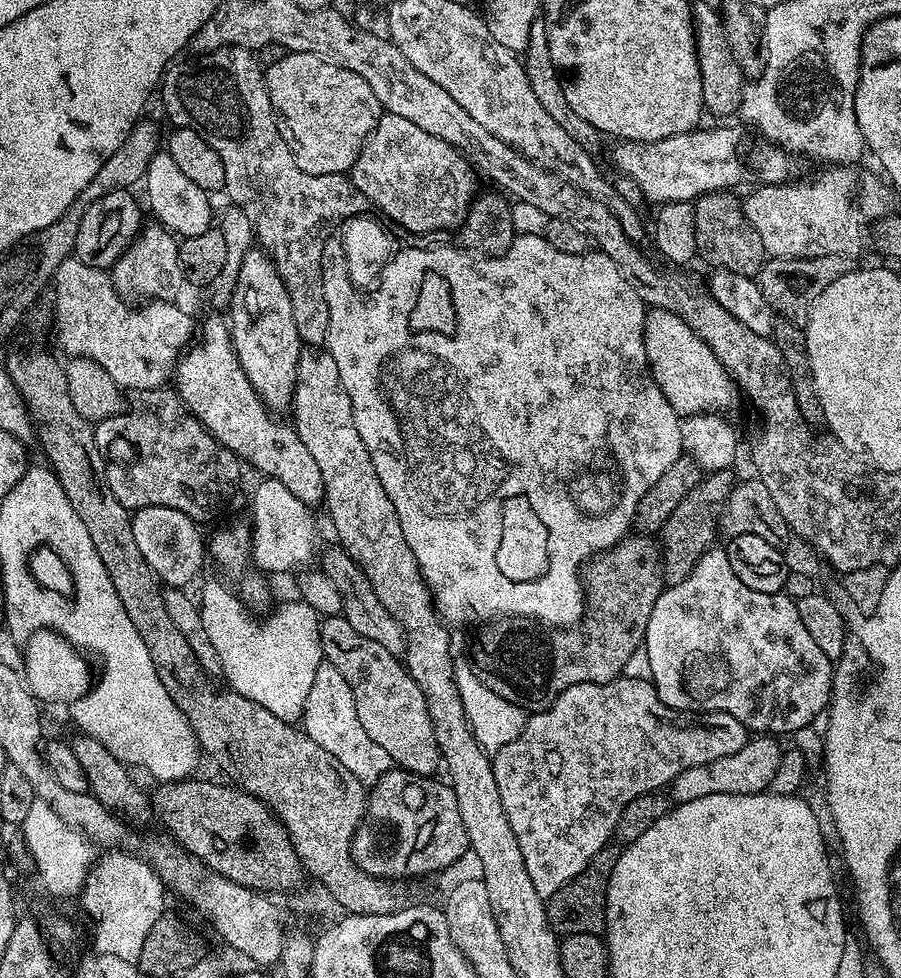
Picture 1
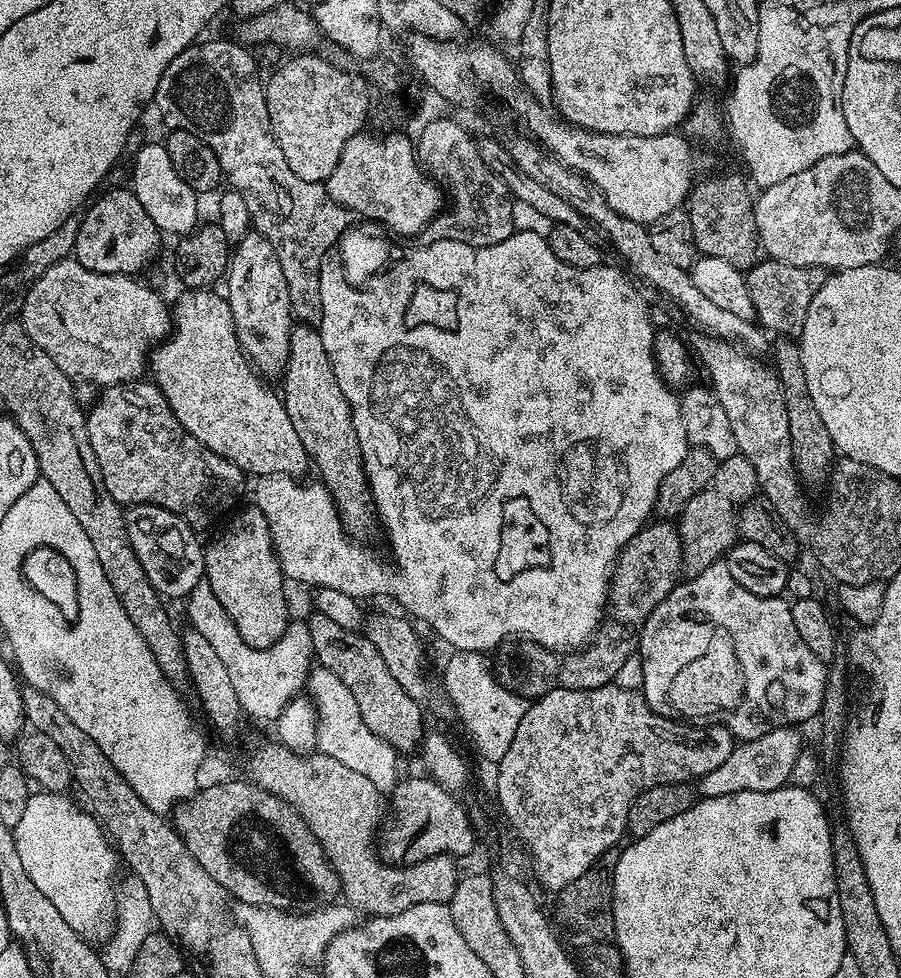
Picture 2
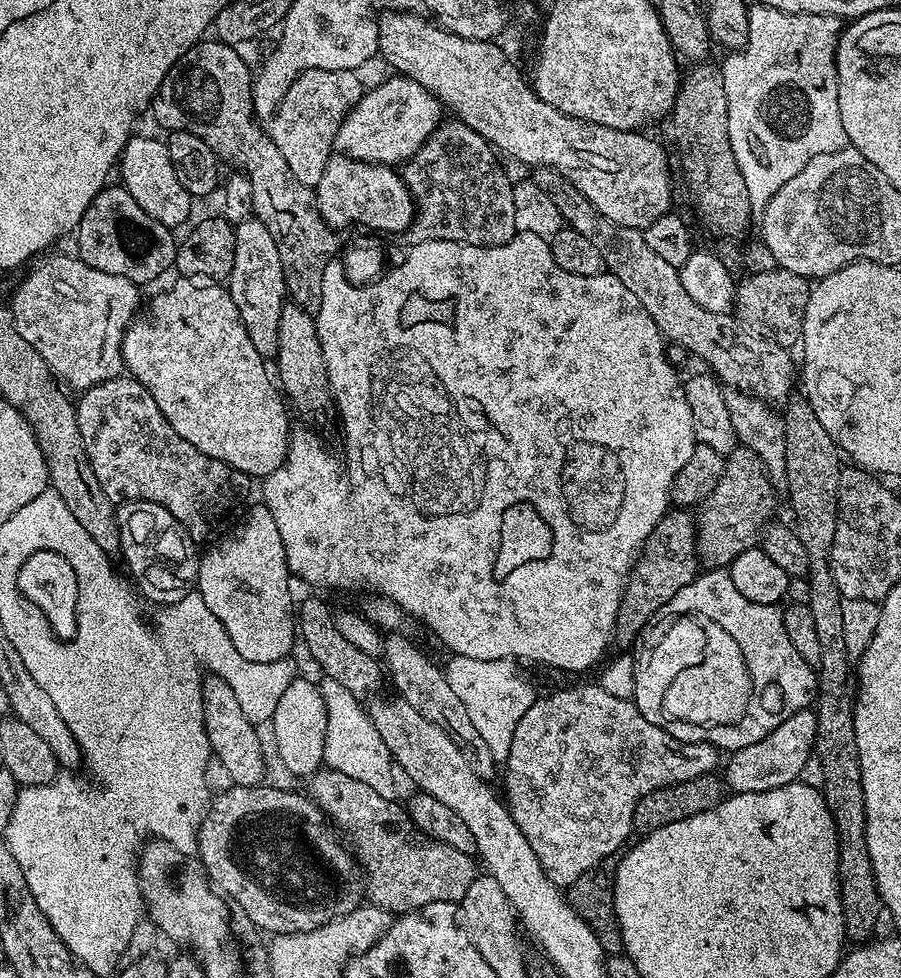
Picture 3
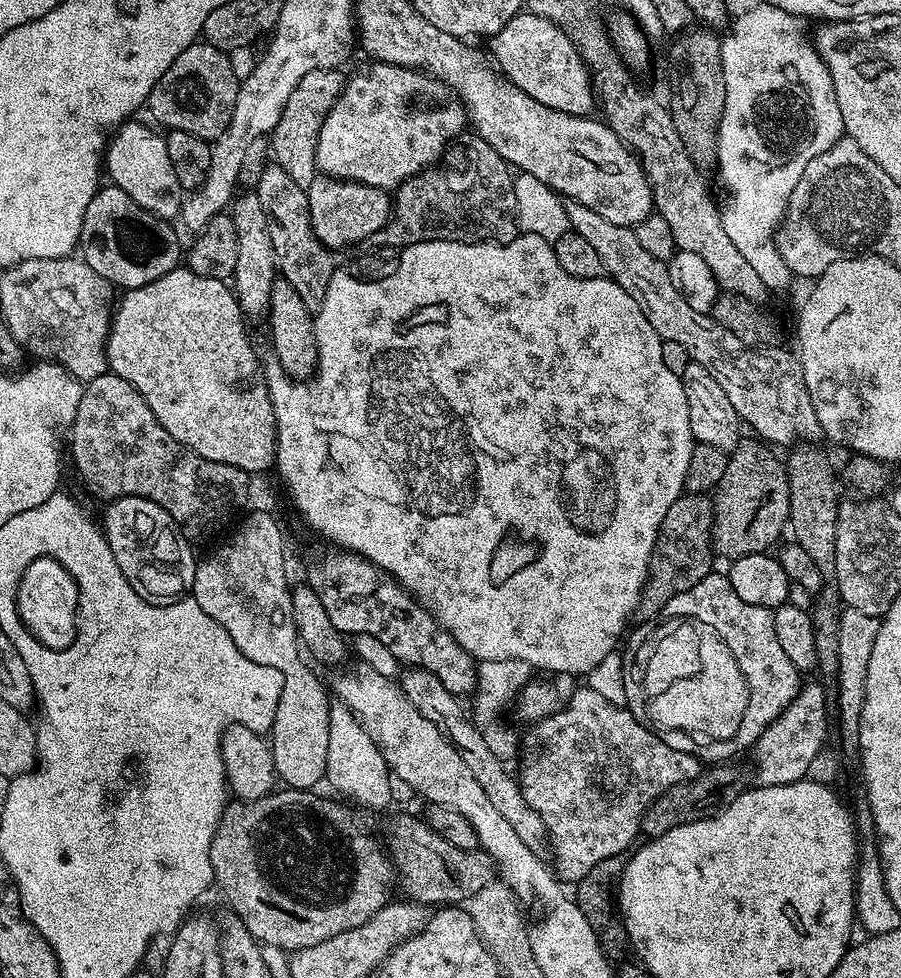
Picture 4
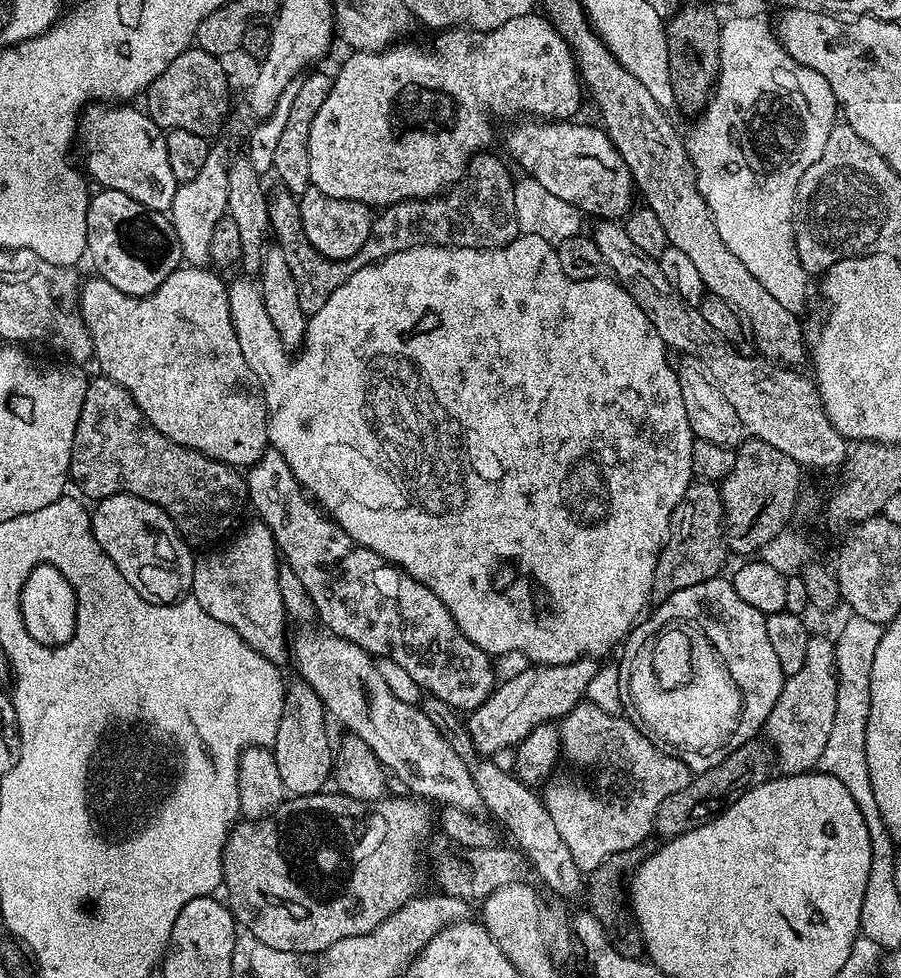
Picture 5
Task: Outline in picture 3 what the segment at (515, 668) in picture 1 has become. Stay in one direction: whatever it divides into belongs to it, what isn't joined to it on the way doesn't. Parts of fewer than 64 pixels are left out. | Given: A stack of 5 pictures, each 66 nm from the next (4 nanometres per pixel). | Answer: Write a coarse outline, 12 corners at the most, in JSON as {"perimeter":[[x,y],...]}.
{"perimeter":[[669,510],[640,547],[615,643],[632,646],[701,571],[696,522]]}

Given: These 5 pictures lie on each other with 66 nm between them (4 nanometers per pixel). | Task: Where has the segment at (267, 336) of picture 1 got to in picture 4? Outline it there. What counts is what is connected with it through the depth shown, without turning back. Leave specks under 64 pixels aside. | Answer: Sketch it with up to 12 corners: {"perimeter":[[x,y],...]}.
{"perimeter":[[252,190],[232,200],[245,317],[263,317],[278,278],[264,204]]}

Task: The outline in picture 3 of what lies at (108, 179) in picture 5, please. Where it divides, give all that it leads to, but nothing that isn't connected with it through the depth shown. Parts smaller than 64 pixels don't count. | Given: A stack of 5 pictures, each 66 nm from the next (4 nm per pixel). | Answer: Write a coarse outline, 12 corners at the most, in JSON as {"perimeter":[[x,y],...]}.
{"perimeter":[[133,135],[118,161],[134,202],[179,229],[194,197],[163,139]]}

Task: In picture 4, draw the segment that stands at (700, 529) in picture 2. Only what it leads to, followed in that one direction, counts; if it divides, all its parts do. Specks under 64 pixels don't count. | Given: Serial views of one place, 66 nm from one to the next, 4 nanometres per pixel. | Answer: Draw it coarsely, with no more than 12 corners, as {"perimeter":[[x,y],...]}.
{"perimeter":[[741,439],[714,489],[712,546],[768,552],[790,514],[785,461]]}

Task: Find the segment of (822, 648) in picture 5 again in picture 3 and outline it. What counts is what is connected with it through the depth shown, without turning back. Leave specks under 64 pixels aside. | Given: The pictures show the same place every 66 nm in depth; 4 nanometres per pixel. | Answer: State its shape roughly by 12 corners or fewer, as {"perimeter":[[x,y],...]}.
{"perimeter":[[794,714],[733,751],[722,779],[733,793],[797,783],[814,754],[816,714]]}

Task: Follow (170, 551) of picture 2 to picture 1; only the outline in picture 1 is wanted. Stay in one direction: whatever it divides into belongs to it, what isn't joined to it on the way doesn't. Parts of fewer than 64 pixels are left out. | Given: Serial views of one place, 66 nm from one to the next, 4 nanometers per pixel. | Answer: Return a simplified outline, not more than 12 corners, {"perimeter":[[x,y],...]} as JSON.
{"perimeter":[[166,506],[131,513],[134,543],[167,587],[206,561],[197,521]]}

